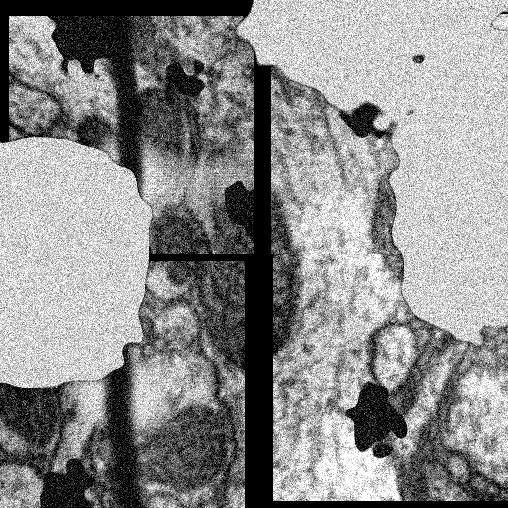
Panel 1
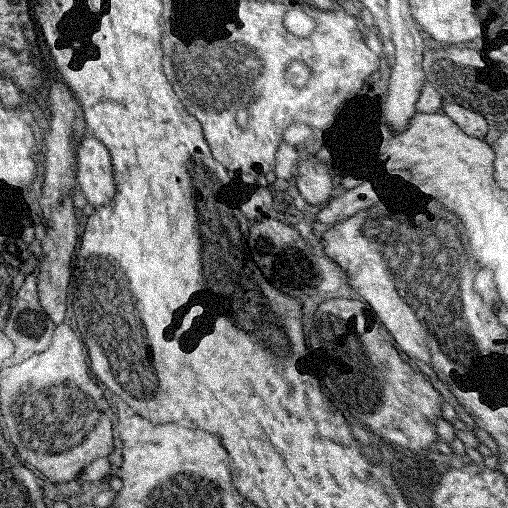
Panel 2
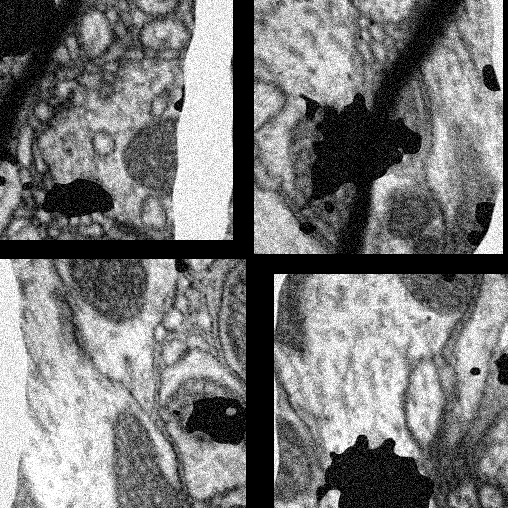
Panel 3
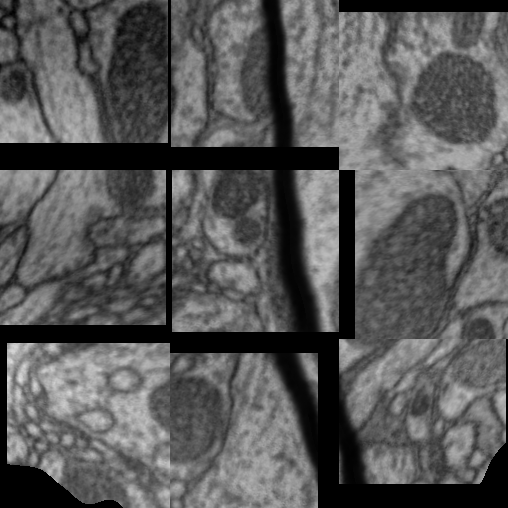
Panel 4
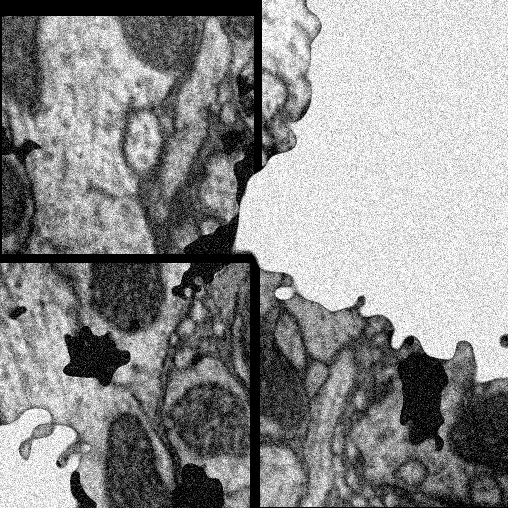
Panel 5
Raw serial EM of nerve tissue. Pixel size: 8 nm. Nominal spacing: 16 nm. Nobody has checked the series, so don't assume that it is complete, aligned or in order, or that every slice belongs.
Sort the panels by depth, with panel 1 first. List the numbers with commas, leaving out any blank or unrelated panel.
1, 2, 5, 4, 3

